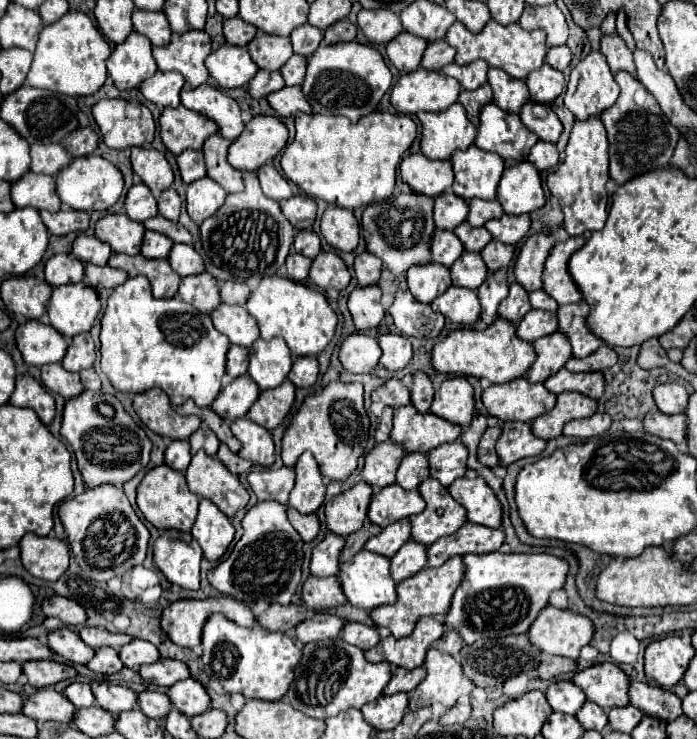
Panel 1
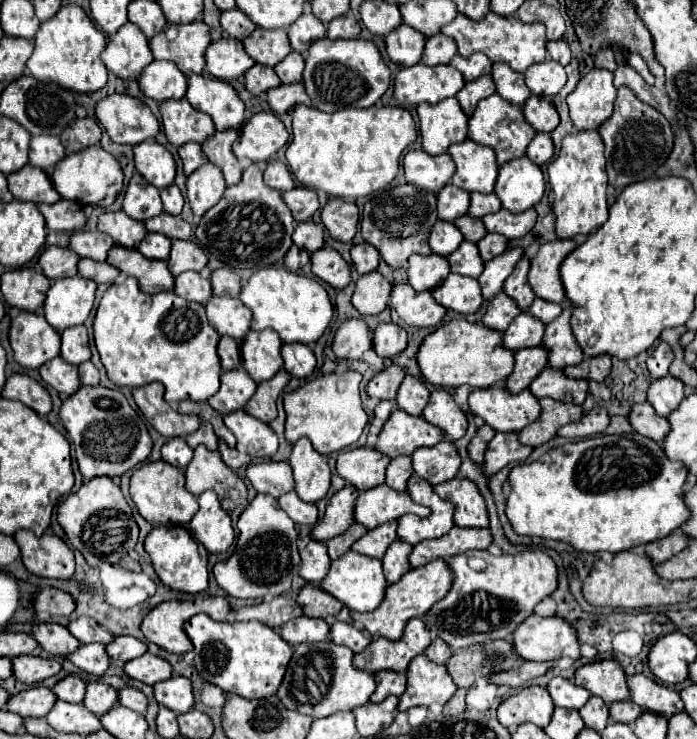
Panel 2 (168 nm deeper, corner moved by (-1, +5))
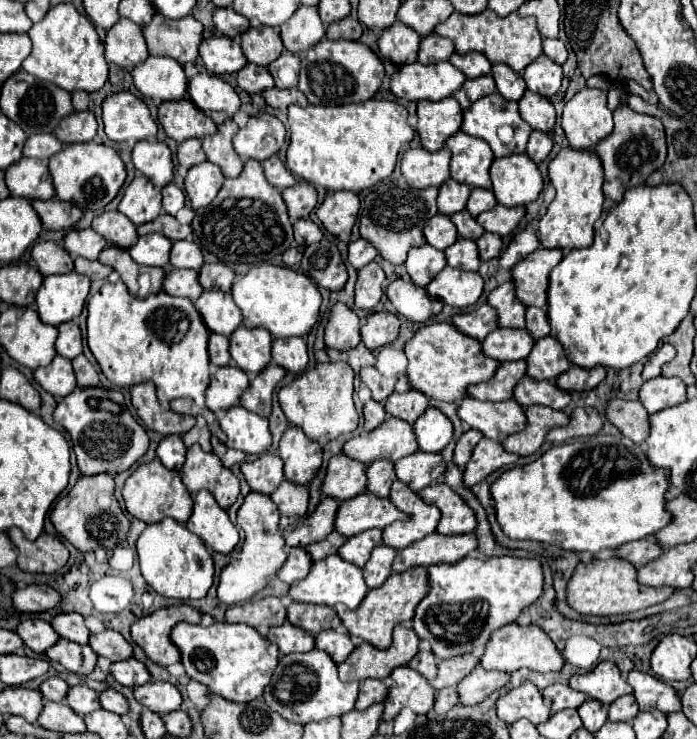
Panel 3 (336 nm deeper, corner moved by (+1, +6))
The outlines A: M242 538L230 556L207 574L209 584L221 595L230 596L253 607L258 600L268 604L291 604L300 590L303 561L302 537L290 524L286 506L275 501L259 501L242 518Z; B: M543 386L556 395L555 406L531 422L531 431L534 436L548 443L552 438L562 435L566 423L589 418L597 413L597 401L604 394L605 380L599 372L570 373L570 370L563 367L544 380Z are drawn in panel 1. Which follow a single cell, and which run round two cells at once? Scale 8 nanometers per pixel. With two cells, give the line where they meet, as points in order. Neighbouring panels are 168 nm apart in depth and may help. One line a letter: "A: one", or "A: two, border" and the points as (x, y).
A: one
B: two, border (556, 395), (564, 391), (576, 391), (596, 401)

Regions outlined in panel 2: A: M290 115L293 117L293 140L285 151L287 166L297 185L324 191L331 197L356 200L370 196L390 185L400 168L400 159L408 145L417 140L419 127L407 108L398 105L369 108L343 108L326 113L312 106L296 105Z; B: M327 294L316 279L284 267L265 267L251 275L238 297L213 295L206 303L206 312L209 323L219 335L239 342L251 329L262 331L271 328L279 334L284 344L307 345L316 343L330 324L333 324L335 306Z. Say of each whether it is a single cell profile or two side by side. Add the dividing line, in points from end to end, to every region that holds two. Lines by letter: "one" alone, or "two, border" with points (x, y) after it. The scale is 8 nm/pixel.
A: one
B: two, border (237, 298), (251, 311), (250, 326), (252, 328)

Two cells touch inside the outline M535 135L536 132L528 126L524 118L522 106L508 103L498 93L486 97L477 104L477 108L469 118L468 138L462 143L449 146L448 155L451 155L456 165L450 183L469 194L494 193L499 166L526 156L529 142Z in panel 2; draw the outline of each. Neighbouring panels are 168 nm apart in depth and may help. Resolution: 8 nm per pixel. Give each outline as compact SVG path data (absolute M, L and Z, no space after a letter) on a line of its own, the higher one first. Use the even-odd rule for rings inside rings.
M498 93L490 95L477 104L473 115L469 118L468 138L479 145L491 147L496 155L498 166L507 161L526 156L529 142L533 140L536 132L528 126L527 120L522 113L522 106L508 103Z
M467 138L462 143L449 146L448 155L456 165L455 174L450 179L453 186L469 194L494 193L499 166L491 147Z

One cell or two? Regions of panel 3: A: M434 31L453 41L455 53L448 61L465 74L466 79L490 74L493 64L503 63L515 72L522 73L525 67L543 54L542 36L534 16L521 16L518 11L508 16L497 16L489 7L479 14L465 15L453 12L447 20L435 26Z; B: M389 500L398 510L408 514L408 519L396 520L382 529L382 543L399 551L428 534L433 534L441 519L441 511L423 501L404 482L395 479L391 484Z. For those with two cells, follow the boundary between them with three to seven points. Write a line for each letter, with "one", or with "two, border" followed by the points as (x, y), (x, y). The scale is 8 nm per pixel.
A: two, border (455, 52), (479, 51), (491, 65)
B: one

